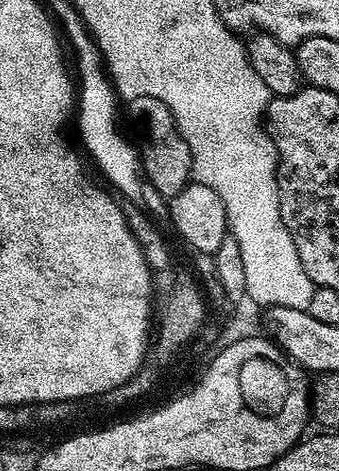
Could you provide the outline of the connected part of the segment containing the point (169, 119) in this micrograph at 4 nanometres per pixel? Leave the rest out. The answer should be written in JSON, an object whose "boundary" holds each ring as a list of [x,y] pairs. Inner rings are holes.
{"boundary":[[[142,95],[127,102],[126,108],[128,108],[128,121],[132,124],[130,137],[139,150],[140,167],[144,170],[144,177],[161,197],[171,199],[193,180],[190,147],[186,139],[182,139],[182,131],[178,131],[174,115],[170,107],[162,103],[162,99]]]}

